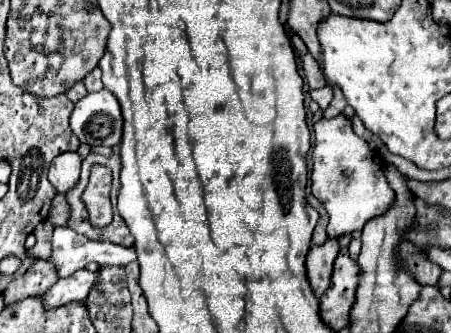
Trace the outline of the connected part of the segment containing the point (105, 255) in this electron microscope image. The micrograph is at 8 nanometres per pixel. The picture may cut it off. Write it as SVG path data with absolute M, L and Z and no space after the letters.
M56 226L52 236L52 256L60 278L74 274L84 268L88 262L98 262L100 266L126 266L136 260L134 248L124 248L112 242L90 240L82 234L76 234L68 226Z

